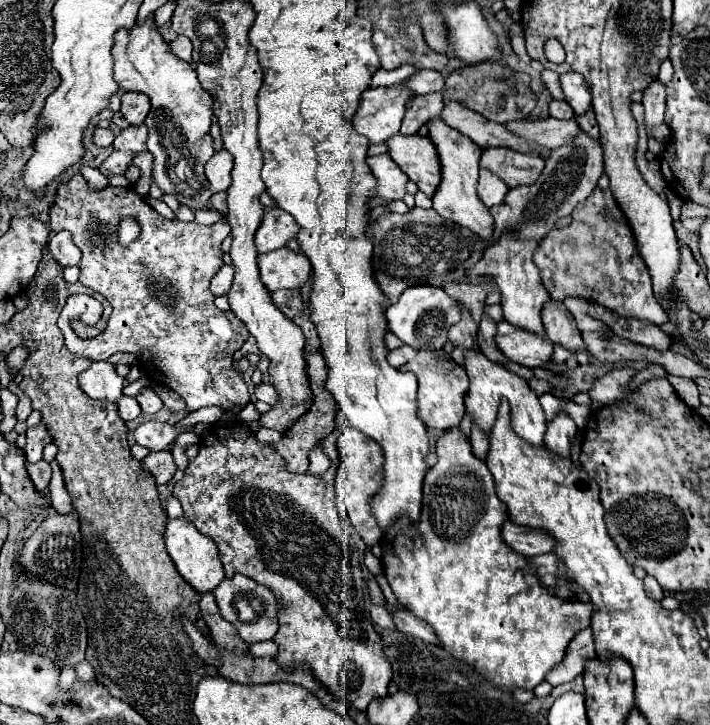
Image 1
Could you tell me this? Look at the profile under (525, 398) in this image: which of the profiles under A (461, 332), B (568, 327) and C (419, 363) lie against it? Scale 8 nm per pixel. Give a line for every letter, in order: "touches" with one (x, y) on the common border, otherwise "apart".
A: touches (463, 354)
B: apart
C: touches (467, 388)

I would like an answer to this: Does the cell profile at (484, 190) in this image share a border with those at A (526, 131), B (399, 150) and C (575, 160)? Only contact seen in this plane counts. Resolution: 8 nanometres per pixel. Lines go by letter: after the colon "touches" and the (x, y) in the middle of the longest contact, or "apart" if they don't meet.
A: apart
B: apart
C: touches (503, 199)

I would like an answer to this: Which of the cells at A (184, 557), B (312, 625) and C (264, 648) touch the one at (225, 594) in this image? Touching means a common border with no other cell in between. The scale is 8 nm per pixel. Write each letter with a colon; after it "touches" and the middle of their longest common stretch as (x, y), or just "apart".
A: touches (219, 584)
B: touches (274, 596)
C: touches (261, 640)

